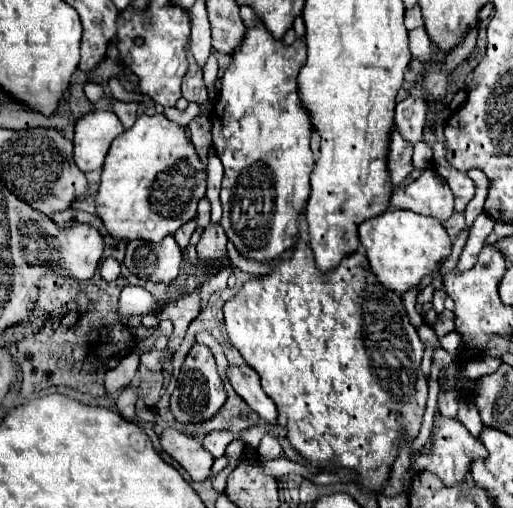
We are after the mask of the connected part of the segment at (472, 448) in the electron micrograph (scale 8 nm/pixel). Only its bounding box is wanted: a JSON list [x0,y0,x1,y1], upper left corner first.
[411,414,487,484]

